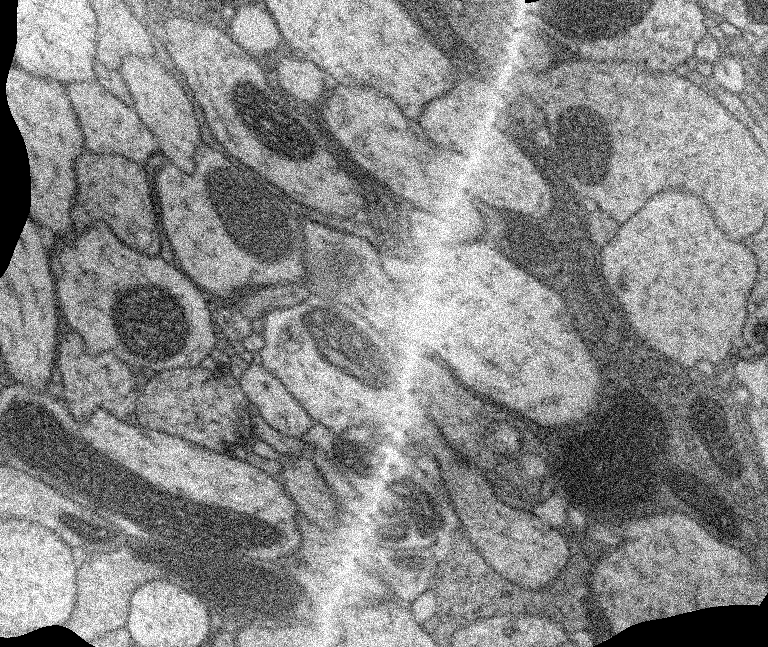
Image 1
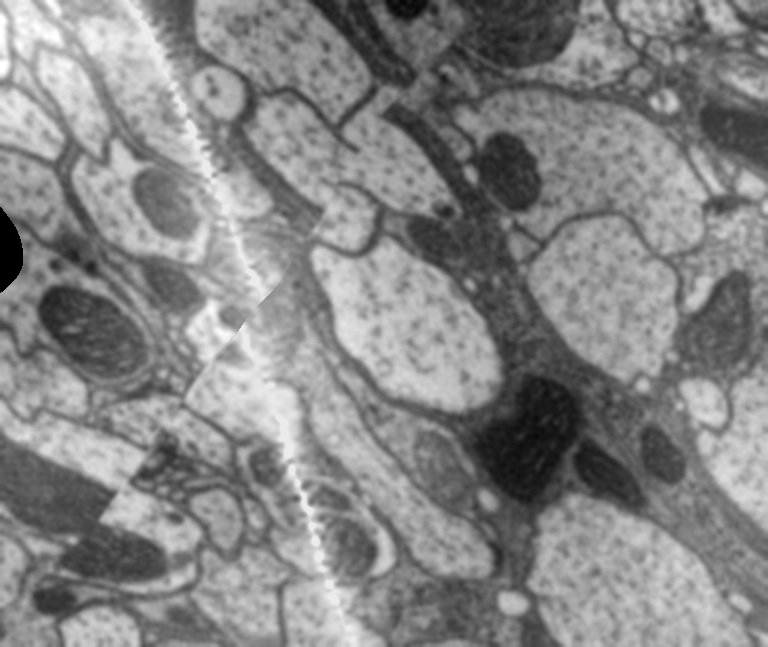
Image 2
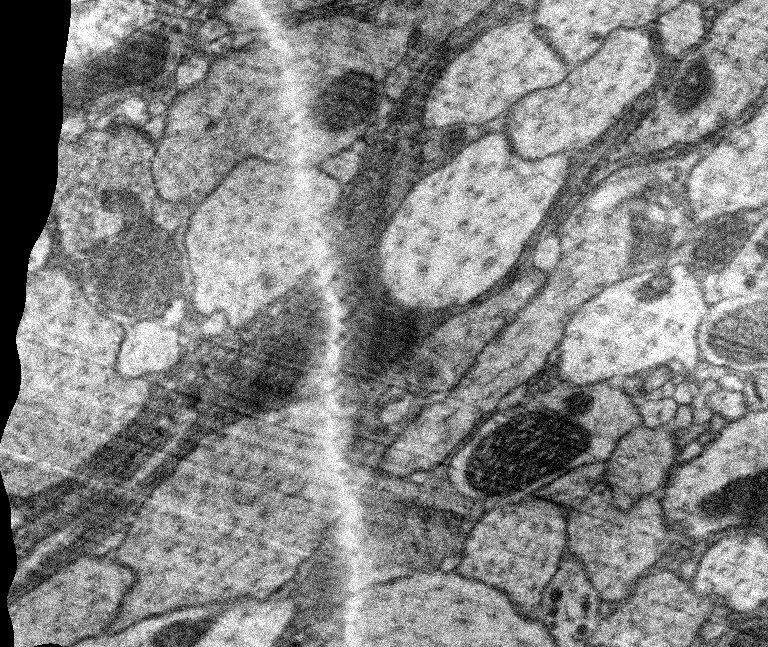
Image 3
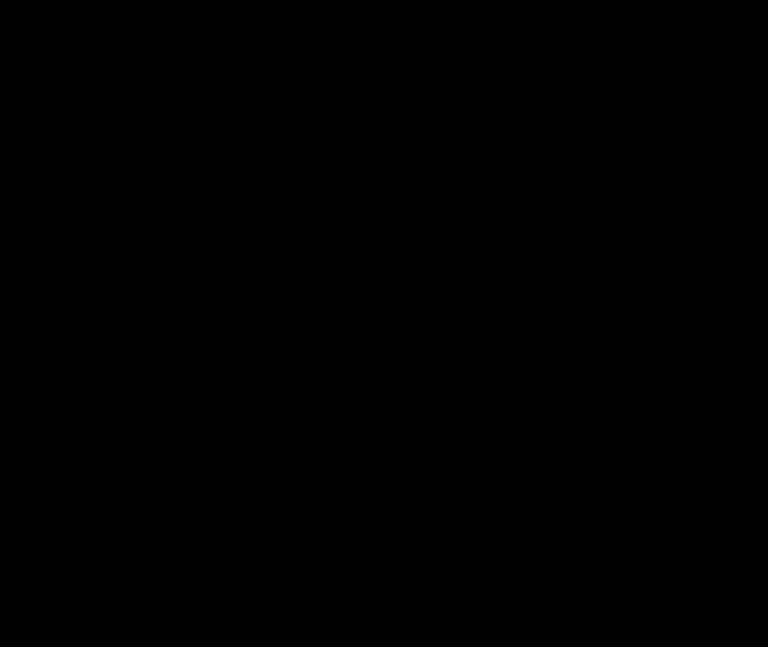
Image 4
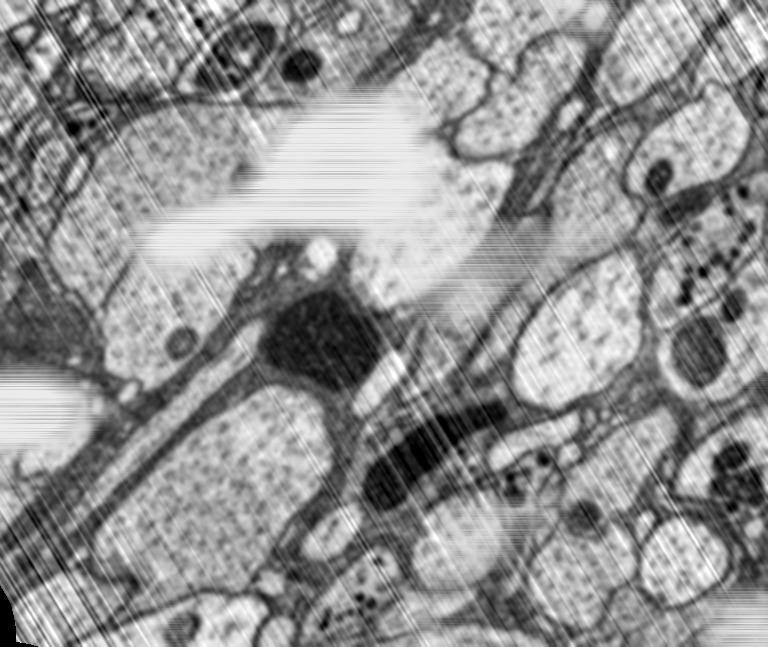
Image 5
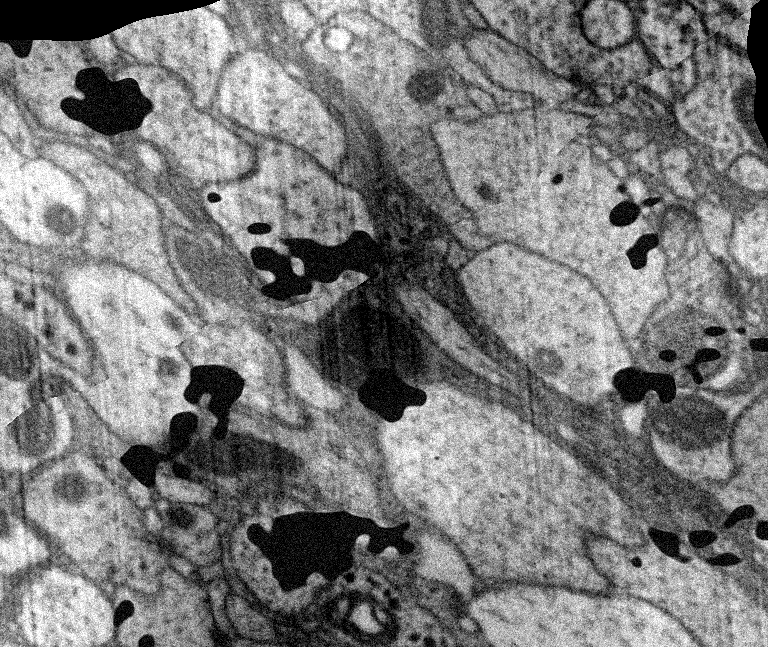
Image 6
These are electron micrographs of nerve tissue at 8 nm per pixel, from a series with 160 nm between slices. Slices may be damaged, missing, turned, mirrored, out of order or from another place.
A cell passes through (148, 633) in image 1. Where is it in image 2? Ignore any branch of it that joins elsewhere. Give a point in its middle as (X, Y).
(104, 639)

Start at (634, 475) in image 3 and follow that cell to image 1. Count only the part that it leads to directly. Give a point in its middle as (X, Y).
(318, 505)

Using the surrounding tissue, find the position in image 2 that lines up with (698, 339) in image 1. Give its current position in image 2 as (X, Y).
(637, 348)

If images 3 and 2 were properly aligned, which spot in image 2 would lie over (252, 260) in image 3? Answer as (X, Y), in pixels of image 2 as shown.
(605, 327)

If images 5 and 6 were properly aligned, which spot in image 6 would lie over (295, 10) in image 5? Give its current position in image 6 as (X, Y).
(420, 25)

